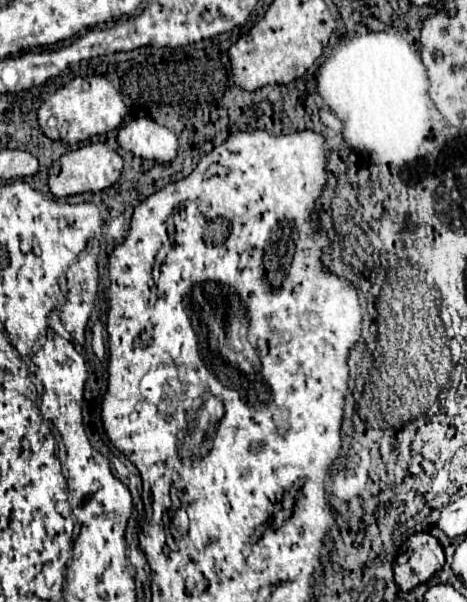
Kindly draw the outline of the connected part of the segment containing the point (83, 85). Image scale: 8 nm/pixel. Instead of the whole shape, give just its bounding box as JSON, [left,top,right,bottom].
[38,76,126,144]

